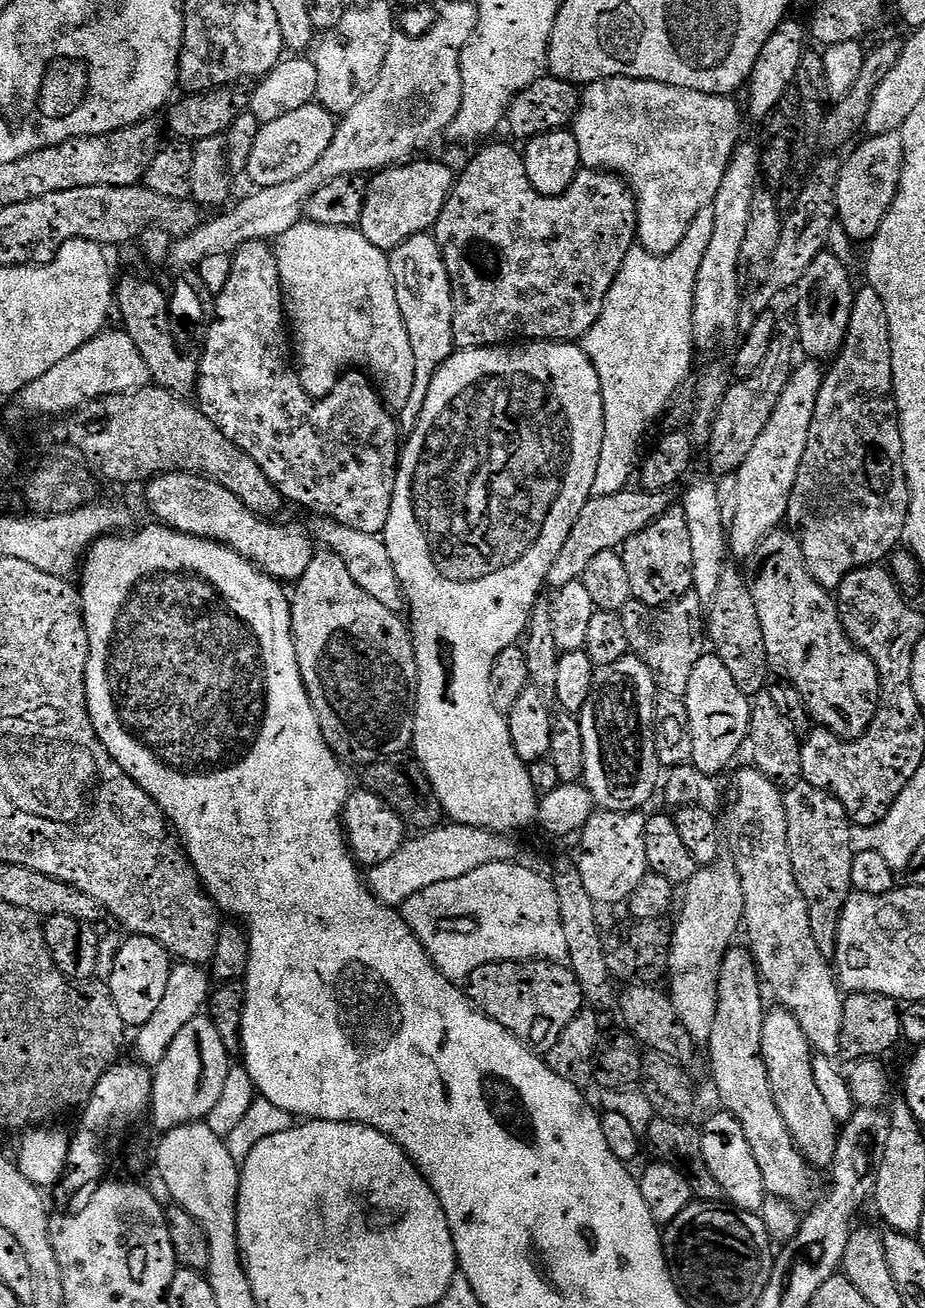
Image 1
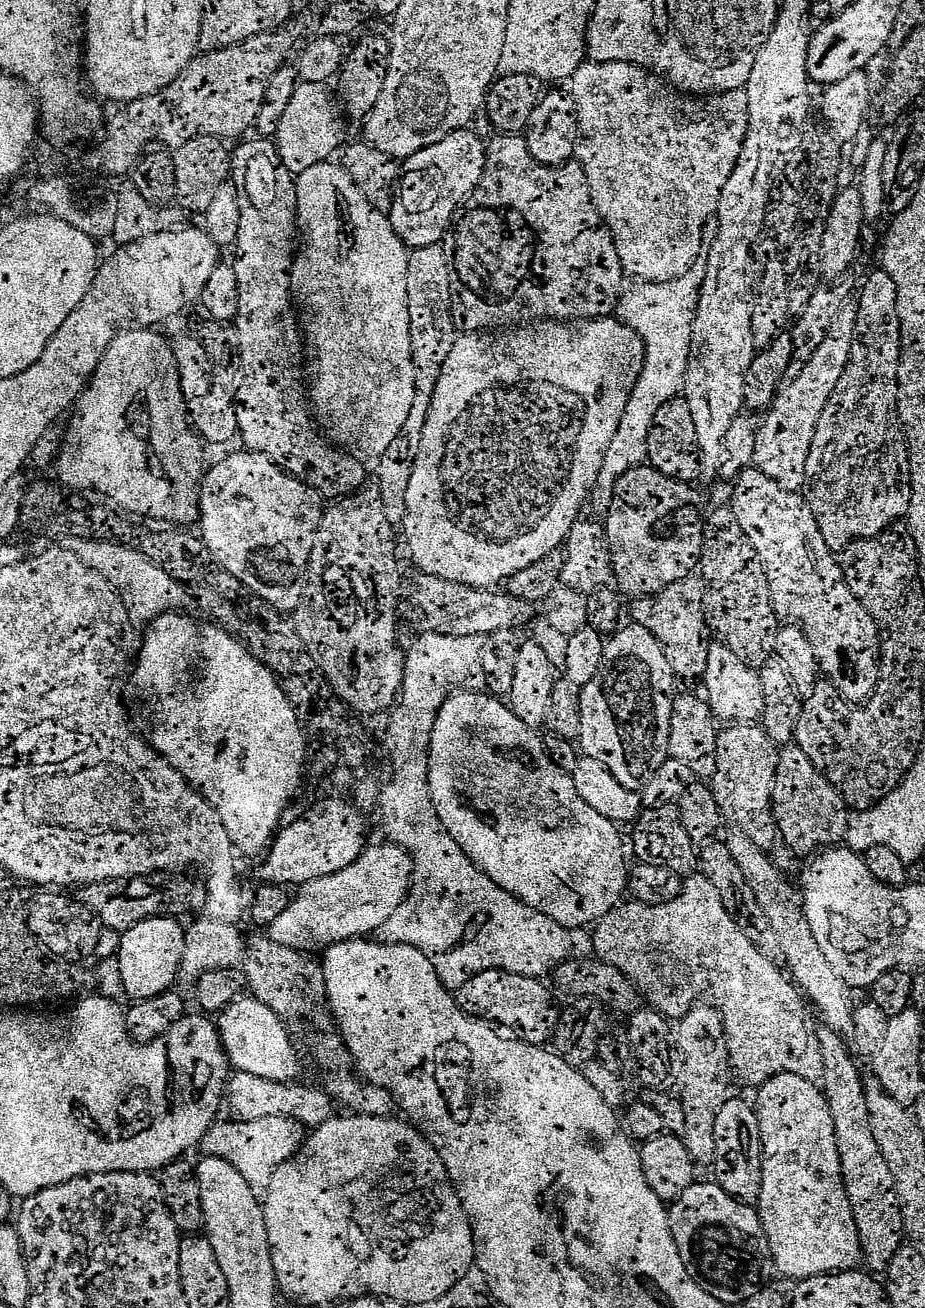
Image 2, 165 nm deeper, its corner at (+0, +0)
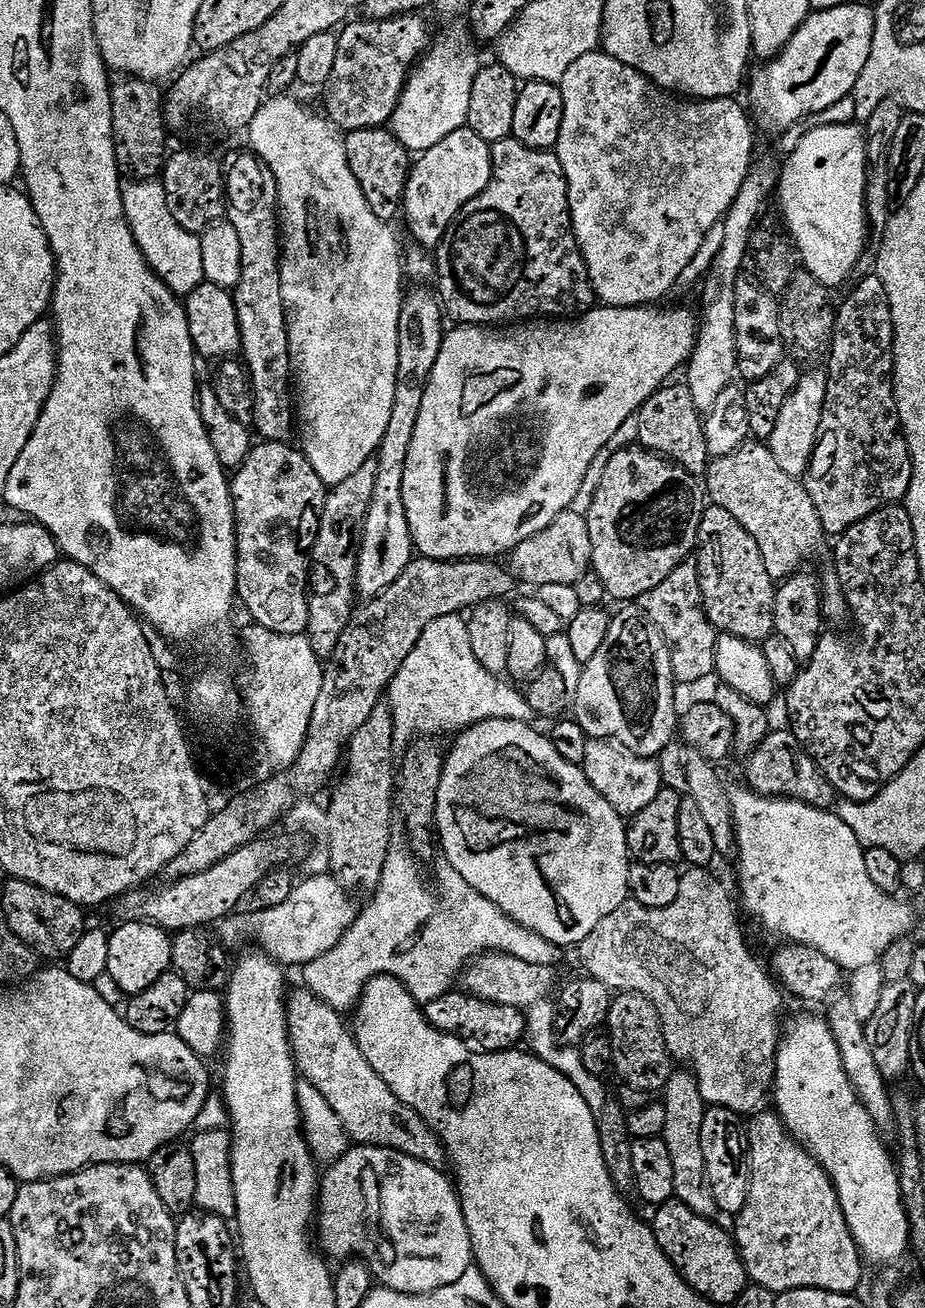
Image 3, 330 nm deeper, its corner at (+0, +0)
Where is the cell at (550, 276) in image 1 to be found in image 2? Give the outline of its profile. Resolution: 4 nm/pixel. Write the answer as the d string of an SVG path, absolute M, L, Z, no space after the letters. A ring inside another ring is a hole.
M496 134L493 135L493 137L493 140L491 141L489 139L486 144L488 157L486 158L486 166L484 167L484 177L480 179L480 184L476 187L476 191L473 192L466 201L466 212L468 208L468 228L462 229L460 236L454 237L455 235L453 235L451 237L451 240L453 239L452 244L456 247L454 250L451 249L450 252L450 267L452 269L452 279L455 281L452 285L452 317L454 318L457 329L464 334L476 334L481 330L507 330L513 326L523 325L525 322L535 322L538 320L566 320L569 322L575 322L578 320L599 320L601 318L611 317L613 313L619 309L620 297L626 288L626 283L624 284L624 280L626 281L626 273L622 266L622 262L618 258L618 250L616 249L615 242L612 240L612 235L610 235L607 228L604 227L600 215L598 214L598 210L592 201L592 191L588 185L588 179L584 173L584 167L582 167L578 162L569 162L567 164L561 164L559 168L548 168L546 165L540 164L535 160L535 158L533 158L528 147L520 146L520 148L516 148L517 137L515 135Z

